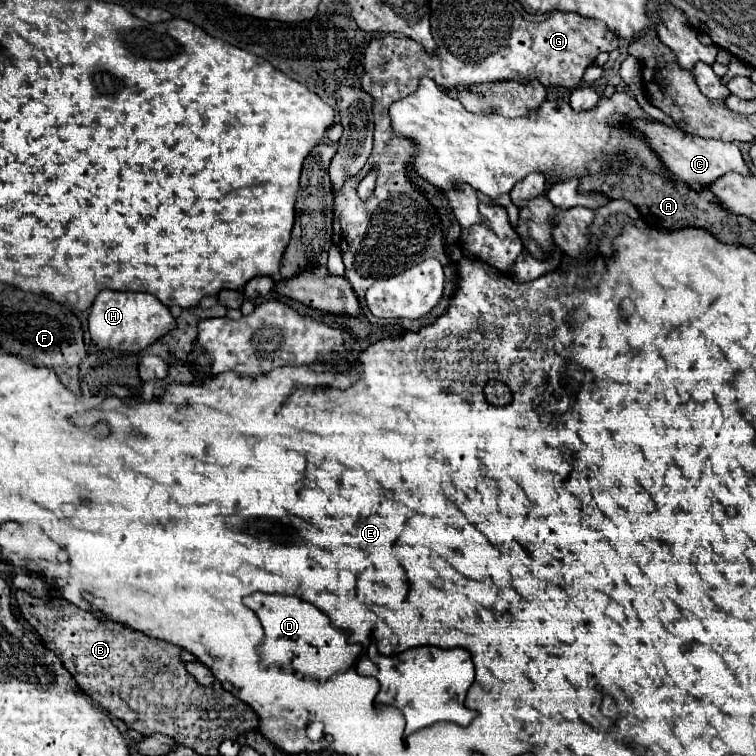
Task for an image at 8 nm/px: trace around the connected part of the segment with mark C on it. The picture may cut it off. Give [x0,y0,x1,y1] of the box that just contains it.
[632,119,752,189]

